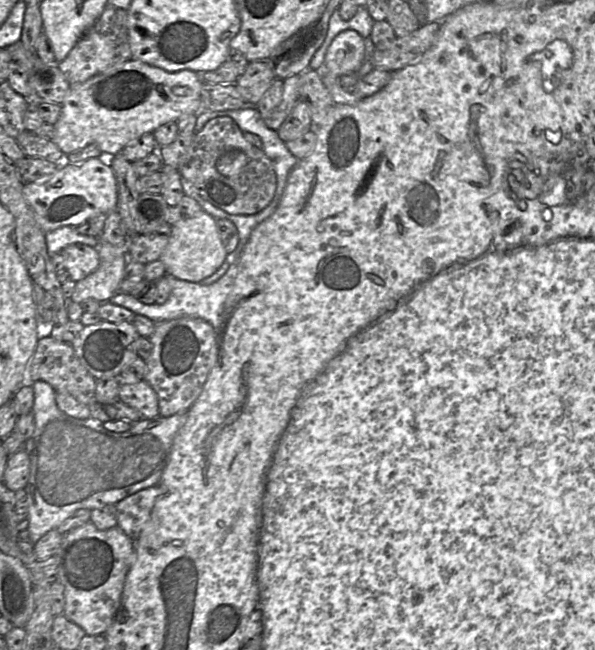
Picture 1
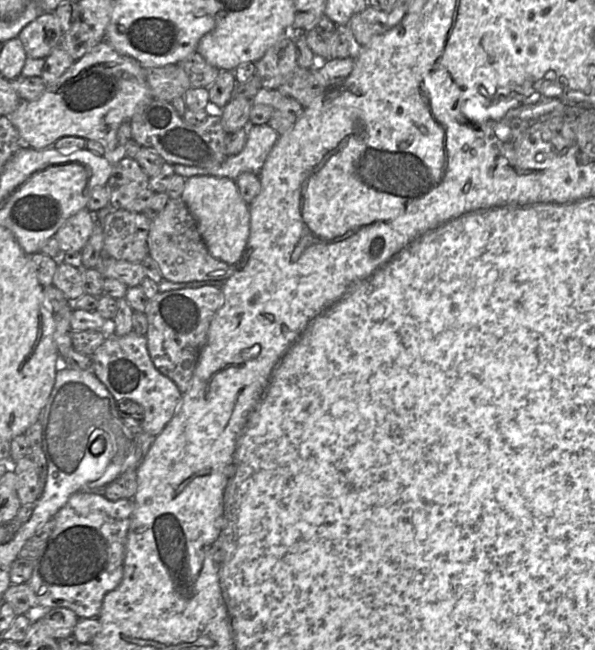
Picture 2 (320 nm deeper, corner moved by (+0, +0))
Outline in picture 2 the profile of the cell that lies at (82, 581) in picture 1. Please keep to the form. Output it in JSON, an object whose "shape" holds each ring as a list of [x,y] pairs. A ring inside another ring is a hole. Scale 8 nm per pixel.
{"shape":[[[78,492],[54,516],[55,527],[46,545],[35,560],[28,584],[31,610],[68,608],[78,617],[100,618],[105,597],[121,583],[127,537],[133,514],[133,499],[109,501],[104,495]]]}

